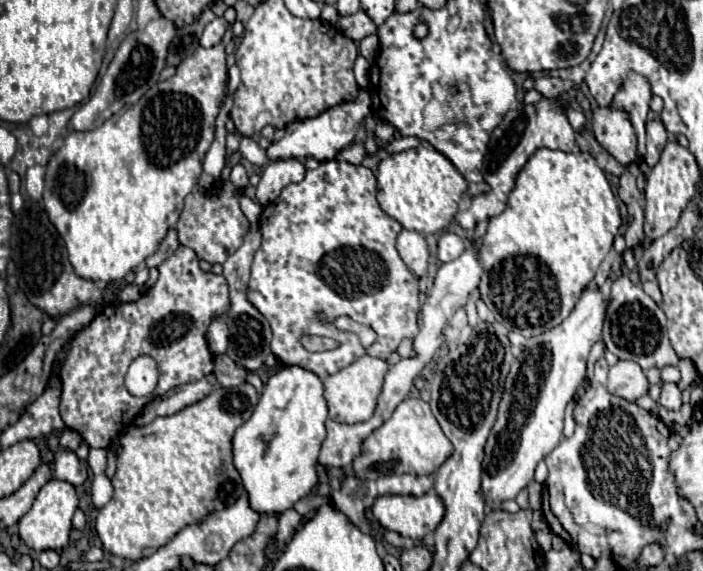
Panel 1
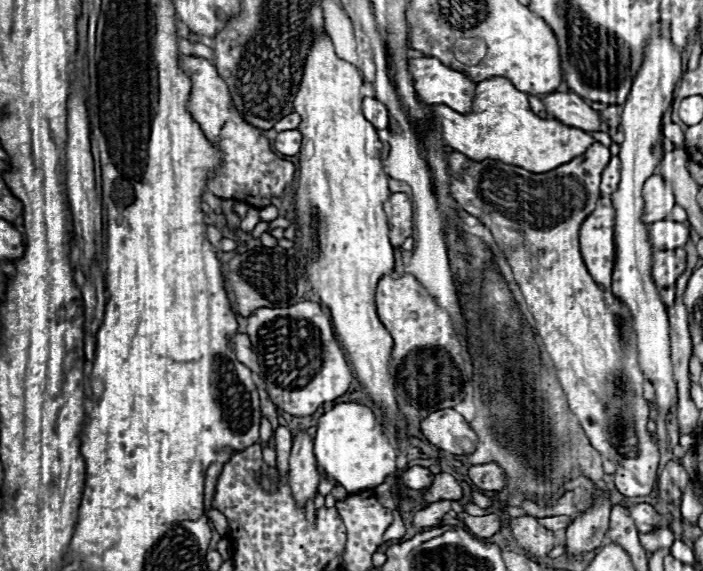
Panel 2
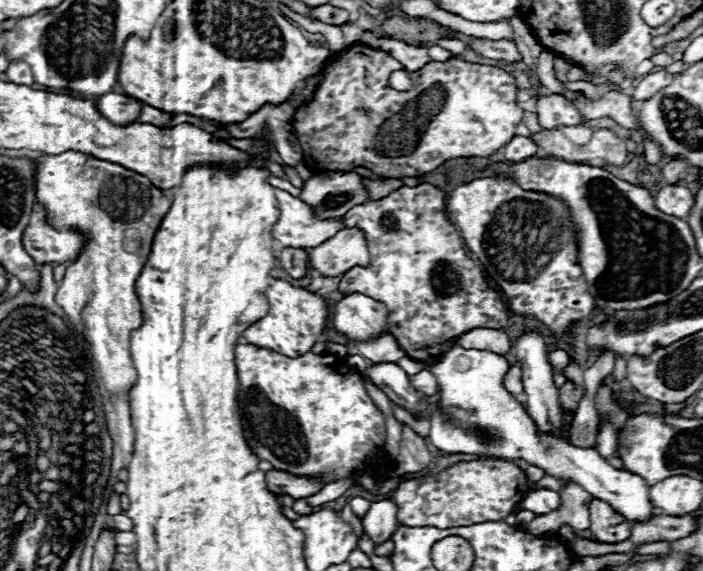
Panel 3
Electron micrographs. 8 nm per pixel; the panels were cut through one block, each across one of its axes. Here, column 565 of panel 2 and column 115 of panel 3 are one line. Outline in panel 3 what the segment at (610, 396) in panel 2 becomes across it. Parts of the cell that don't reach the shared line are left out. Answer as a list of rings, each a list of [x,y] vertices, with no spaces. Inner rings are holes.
[[[68,150],[66,154],[56,156],[42,154],[34,160],[36,202],[40,202],[46,210],[46,222],[50,222],[50,226],[54,226],[56,230],[78,230],[86,238],[78,258],[66,268],[66,274],[58,284],[56,302],[62,306],[72,328],[92,344],[96,360],[96,378],[100,380],[100,386],[114,394],[120,390],[128,392],[136,382],[136,370],[130,358],[130,332],[142,324],[142,312],[134,290],[134,282],[148,260],[152,240],[158,232],[162,218],[170,208],[170,200],[158,188],[154,188],[148,178],[82,152]]]

